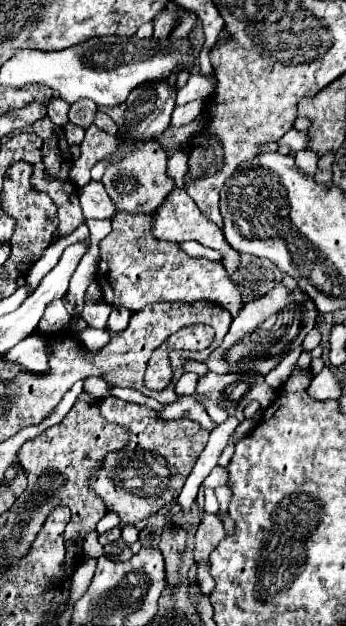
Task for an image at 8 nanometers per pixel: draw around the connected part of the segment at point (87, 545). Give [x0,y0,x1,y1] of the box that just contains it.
[83,532,104,558]

